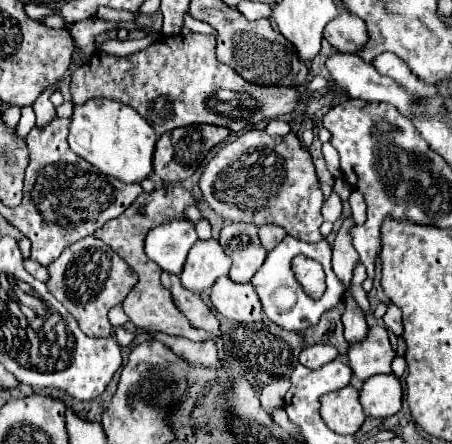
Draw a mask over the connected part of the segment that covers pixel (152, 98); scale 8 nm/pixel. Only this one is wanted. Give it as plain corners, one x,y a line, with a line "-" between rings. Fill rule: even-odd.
193,32
187,36
163,36
157,42
153,42
147,50
141,50
131,56
113,56
113,54
97,52
95,56
91,56
89,62
85,62
81,68
77,68
71,74
73,104
83,104
85,100
93,96
117,100
121,104
135,108
161,136
165,132
191,126
191,124
225,126
231,130
231,134
237,134
249,124
287,116
297,108
299,102
303,102
301,92
293,86
259,86
259,84
251,84
245,78
237,76
233,68
221,64
215,58
215,46
217,42
213,36

